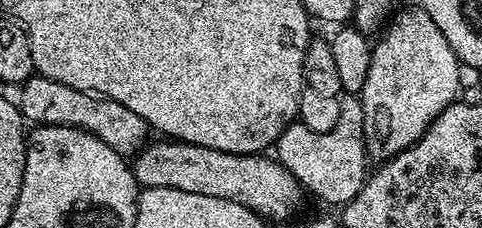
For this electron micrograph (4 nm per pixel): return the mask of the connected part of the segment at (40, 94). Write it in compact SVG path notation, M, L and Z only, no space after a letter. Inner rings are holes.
M38 73L22 84L21 91L23 96L17 99L17 106L28 124L80 127L81 130L93 133L98 139L105 141L109 149L124 157L138 155L148 142L147 122L137 117L133 109L125 109L121 101L104 99L102 95L93 95L89 91L78 91L69 85L61 85L61 81L53 81Z

